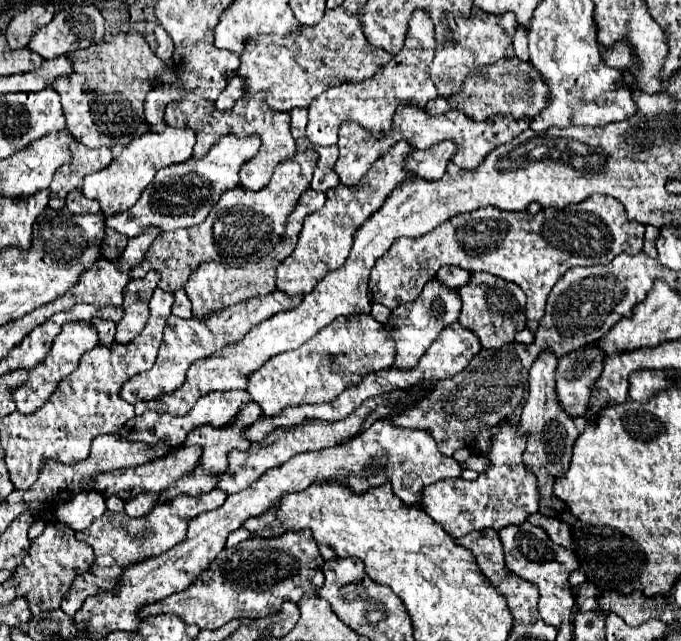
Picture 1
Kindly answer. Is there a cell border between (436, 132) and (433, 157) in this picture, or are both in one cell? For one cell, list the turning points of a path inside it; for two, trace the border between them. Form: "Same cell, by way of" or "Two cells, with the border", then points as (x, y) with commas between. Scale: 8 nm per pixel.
Two cells, with the border (430, 146), (435, 146), (436, 144), (439, 144)

